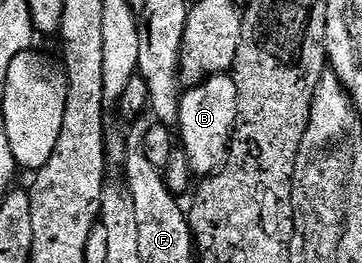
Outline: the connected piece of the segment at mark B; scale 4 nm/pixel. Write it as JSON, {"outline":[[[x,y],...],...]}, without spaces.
{"outline":[[[230,74],[210,76],[200,84],[187,87],[181,98],[176,125],[181,151],[182,148],[186,151],[186,160],[198,178],[209,178],[226,163],[226,153],[230,151],[230,138],[238,117],[236,82]]]}

